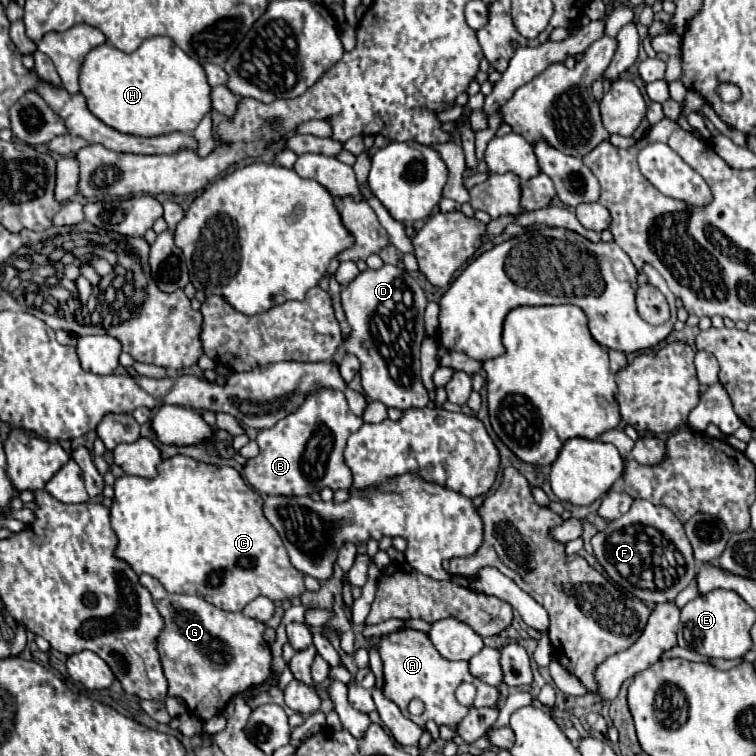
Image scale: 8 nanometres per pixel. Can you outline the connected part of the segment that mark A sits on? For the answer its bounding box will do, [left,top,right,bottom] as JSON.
[379,628,501,732]

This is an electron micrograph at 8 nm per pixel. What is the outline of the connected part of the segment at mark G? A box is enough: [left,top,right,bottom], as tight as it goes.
[141,574,271,722]

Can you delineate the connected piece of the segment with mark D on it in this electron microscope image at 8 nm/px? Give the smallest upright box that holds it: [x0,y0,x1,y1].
[341,264,427,408]

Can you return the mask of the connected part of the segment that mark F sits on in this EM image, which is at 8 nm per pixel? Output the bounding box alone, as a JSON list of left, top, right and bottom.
[591,500,695,602]

